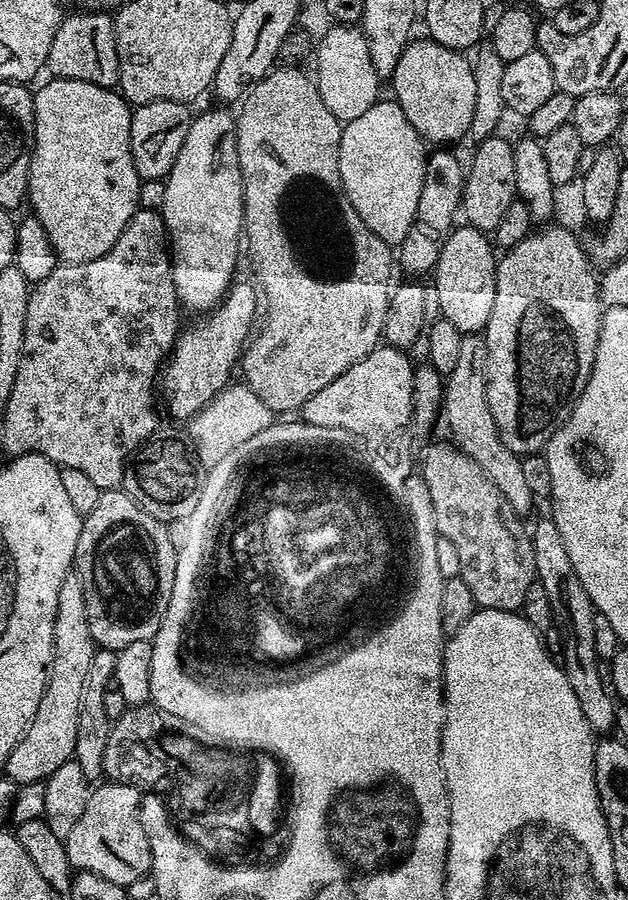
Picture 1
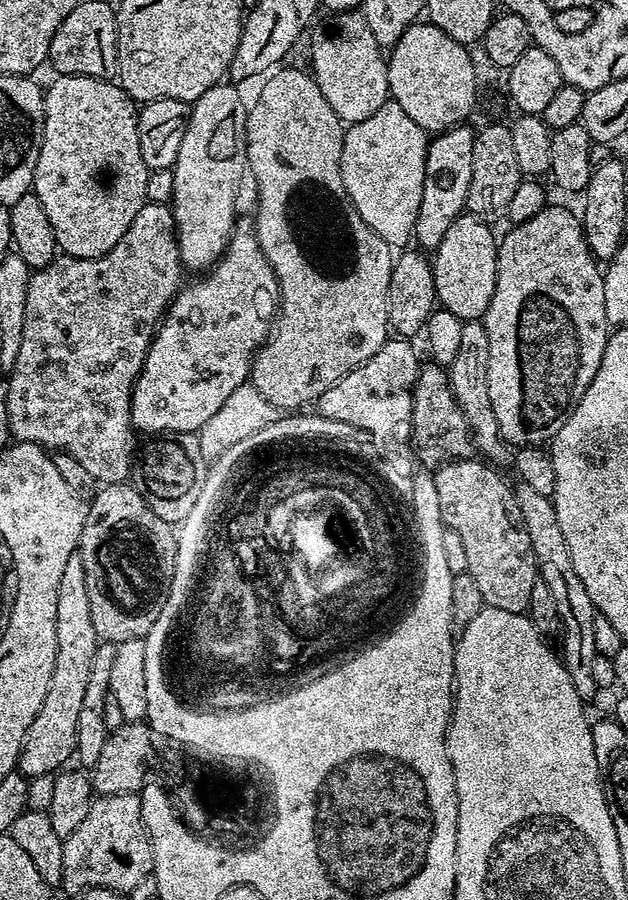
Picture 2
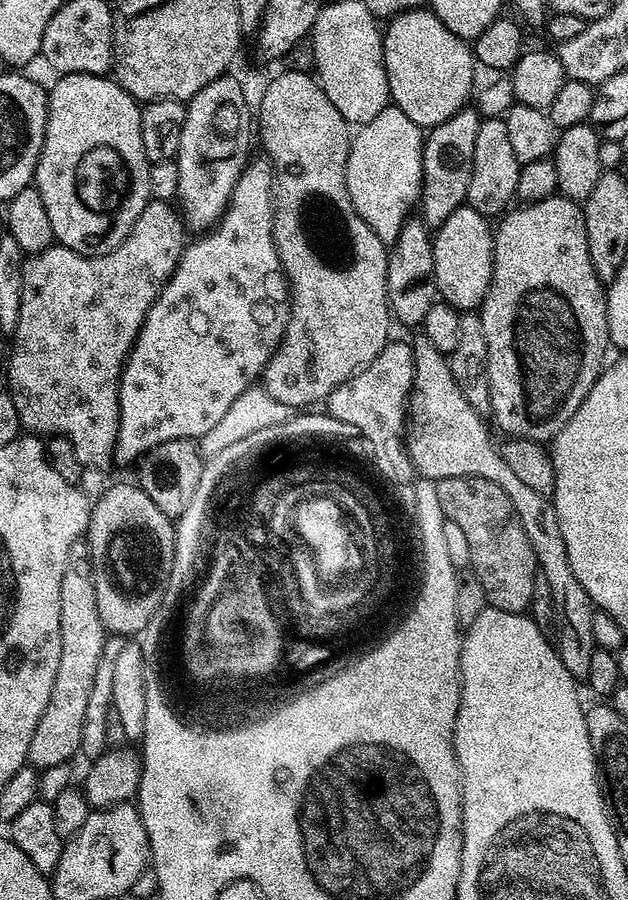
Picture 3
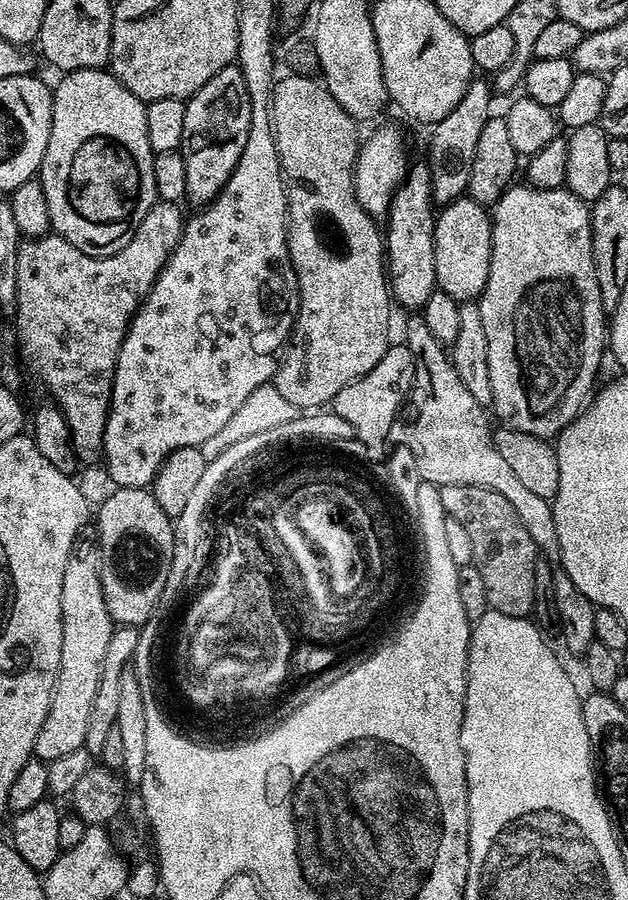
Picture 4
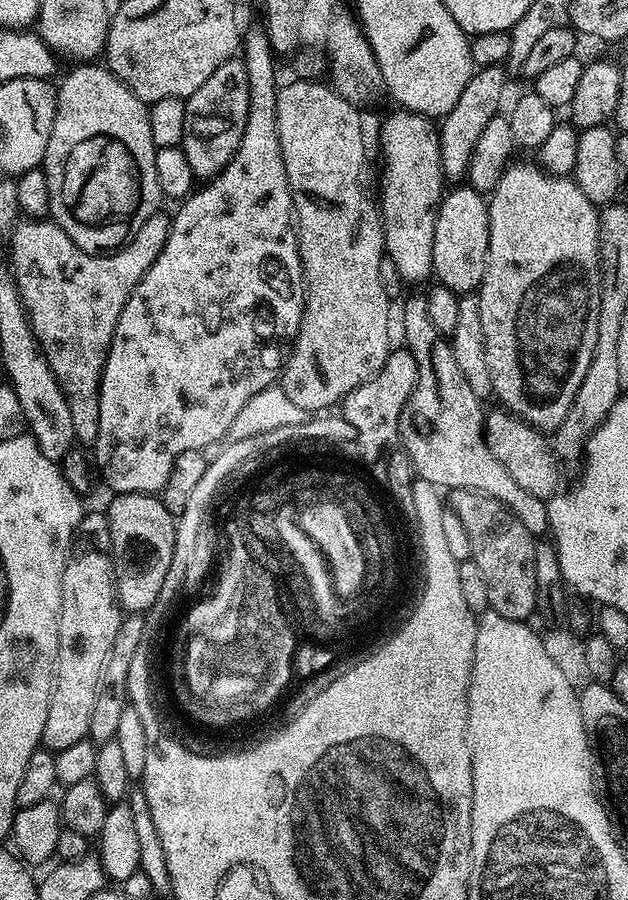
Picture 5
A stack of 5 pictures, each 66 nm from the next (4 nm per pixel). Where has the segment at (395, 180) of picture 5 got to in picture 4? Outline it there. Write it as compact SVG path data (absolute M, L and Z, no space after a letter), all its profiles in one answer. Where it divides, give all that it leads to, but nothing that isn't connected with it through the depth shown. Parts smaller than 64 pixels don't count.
M413 163L393 193L386 215L386 279L391 299L395 303L397 300L404 308L412 308L408 310L423 309L426 298L430 298L430 294L437 291L434 274L436 217L430 170L427 163Z

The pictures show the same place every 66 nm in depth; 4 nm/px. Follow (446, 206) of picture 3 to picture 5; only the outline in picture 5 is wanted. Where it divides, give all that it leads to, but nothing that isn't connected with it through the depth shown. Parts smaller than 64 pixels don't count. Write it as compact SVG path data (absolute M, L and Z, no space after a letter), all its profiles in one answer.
M491 64L485 68L477 67L470 82L466 82L466 87L462 89L458 102L454 102L454 110L447 112L439 121L440 153L445 181L460 182L467 177L470 158L474 154L474 142L478 142L482 126L487 126L490 118L494 118L501 111L500 99L504 96L504 87L507 86L508 79L509 73L499 64Z

